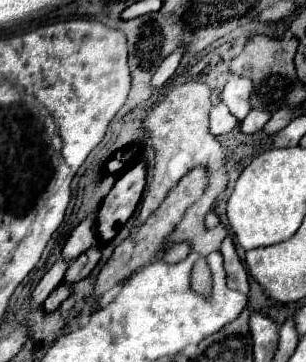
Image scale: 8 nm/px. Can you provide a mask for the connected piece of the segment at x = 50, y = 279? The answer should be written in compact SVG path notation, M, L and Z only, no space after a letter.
M64 259L56 261L56 263L52 265L52 269L38 281L38 285L34 287L32 297L30 297L30 309L32 309L32 311L36 311L36 309L46 301L46 297L60 285L60 281L62 281L64 271L66 271L68 265L70 265L70 263L64 261Z

